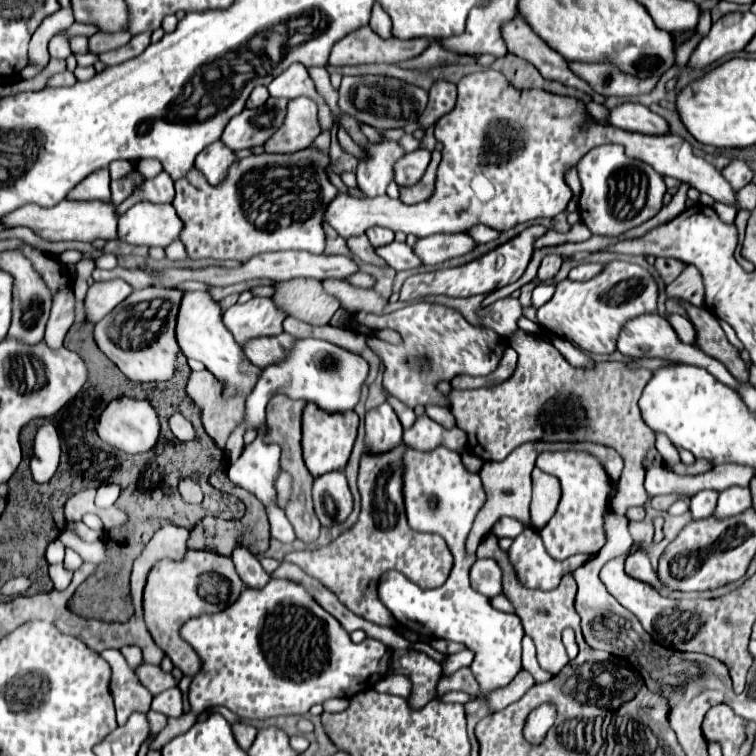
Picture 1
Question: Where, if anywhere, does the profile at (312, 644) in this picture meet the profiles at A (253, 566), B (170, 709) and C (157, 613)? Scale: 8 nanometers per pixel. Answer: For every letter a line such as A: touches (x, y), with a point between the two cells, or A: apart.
A: touches (259, 588)
B: touches (176, 717)
C: touches (201, 615)

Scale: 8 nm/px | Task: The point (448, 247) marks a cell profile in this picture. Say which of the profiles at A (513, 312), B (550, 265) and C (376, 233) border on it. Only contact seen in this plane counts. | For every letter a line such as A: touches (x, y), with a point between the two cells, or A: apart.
A: apart
B: apart
C: apart

